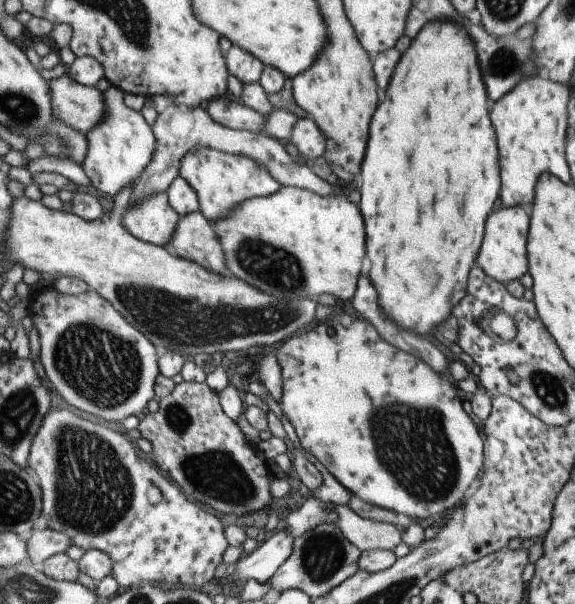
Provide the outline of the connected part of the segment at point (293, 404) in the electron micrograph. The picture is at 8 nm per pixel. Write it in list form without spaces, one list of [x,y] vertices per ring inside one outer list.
[[[341,314],[341,316],[329,316],[327,322],[321,322],[316,328],[311,328],[309,334],[303,332],[285,340],[275,354],[282,377],[281,399],[277,404],[293,426],[303,450],[320,462],[325,470],[337,480],[337,483],[341,484],[350,494],[381,509],[389,509],[394,513],[409,516],[412,520],[416,518],[421,520],[422,517],[437,516],[437,514],[443,515],[449,512],[449,508],[455,508],[455,504],[459,504],[459,500],[463,498],[465,486],[473,486],[471,484],[473,478],[481,474],[481,458],[483,458],[484,448],[481,432],[463,411],[461,401],[456,394],[458,388],[448,375],[436,374],[421,360],[389,346],[379,336],[375,336],[375,342],[373,342],[373,336],[375,336],[375,330],[365,320],[353,318],[351,314]]]

